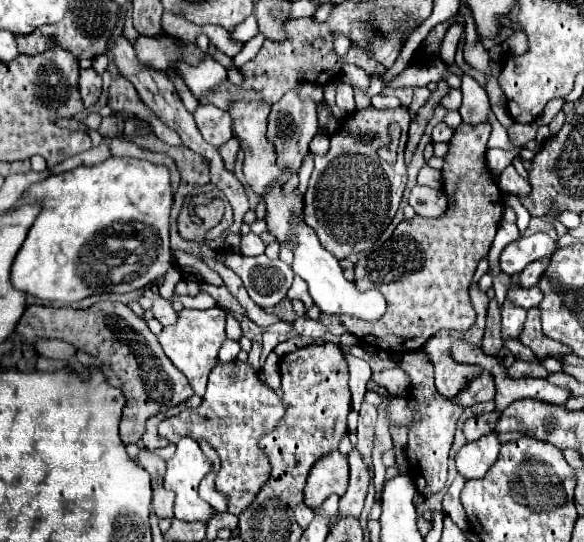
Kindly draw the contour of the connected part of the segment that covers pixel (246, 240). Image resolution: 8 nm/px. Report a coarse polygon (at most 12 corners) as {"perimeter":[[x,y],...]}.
{"perimeter":[[255,233],[241,237],[241,255],[263,255],[265,243]]}

